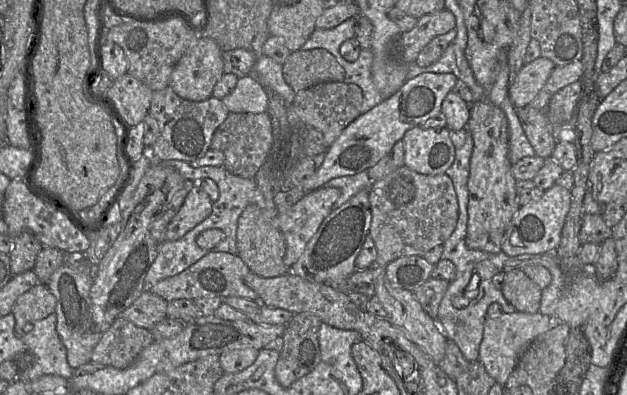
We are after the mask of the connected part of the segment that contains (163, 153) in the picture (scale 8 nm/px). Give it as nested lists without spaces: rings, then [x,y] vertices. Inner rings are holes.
[[[170,86],[153,93],[149,115],[155,118],[160,129],[160,136],[148,154],[156,162],[185,161],[193,162],[205,155],[216,129],[226,120],[230,112],[223,102],[211,96],[202,102],[194,102],[179,97]]]

